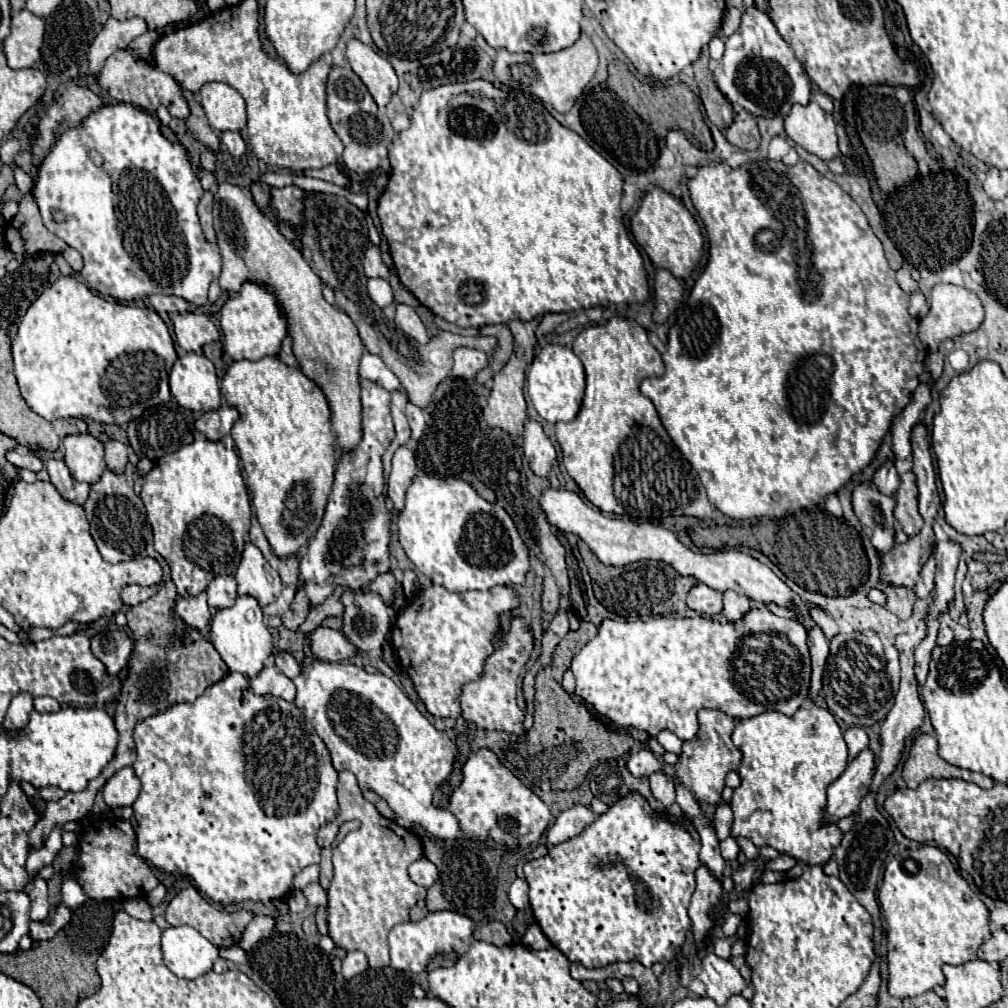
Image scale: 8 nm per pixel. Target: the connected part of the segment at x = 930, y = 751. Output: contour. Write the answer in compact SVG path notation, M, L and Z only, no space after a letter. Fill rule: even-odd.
M920 733L914 739L914 745L908 753L908 759L902 769L902 777L908 787L918 787L926 779L964 779L972 781L982 789L990 789L994 781L982 773L972 773L968 769L958 769L954 765L948 765L938 755L938 741L932 735Z

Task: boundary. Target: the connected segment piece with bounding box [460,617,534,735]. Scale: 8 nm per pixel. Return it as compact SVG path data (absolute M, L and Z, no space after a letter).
M516 617L510 629L504 629L496 641L496 651L488 657L484 675L478 681L464 685L462 689L462 717L474 721L478 727L488 731L506 731L520 735L524 733L524 713L516 705L516 681L534 649L534 637L530 629L524 627L524 619Z

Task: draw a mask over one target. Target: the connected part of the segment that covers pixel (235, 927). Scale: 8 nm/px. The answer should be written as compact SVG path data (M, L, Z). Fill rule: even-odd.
M188 887L184 891L180 891L168 905L166 909L166 921L170 925L190 925L194 927L200 935L204 935L210 943L214 943L216 947L232 947L232 945L238 945L240 943L240 937L242 937L242 931L244 927L250 923L250 919L254 917L252 913L248 911L234 911L234 913L228 913L228 911L222 911L222 909L216 909L212 907L194 887Z

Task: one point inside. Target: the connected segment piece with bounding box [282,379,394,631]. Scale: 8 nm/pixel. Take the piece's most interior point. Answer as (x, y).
(351, 548)

